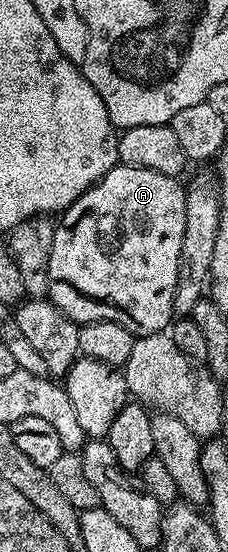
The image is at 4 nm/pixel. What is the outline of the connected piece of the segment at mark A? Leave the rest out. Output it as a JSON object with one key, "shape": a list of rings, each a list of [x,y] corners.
{"shape":[[[117,164],[96,185],[90,187],[83,196],[74,200],[67,210],[59,215],[54,232],[54,244],[50,247],[50,268],[48,269],[48,301],[58,307],[67,318],[79,322],[101,322],[110,320],[114,324],[122,324],[137,338],[151,334],[165,333],[174,321],[172,309],[174,308],[174,288],[178,284],[178,268],[182,256],[182,240],[186,232],[186,200],[184,199],[185,187],[177,179],[166,176],[162,172],[154,172],[150,168],[125,166]]]}

